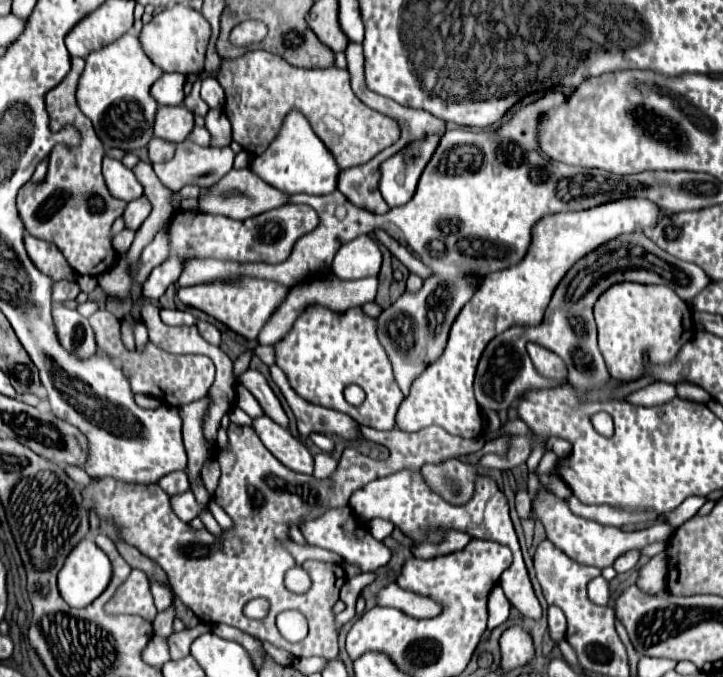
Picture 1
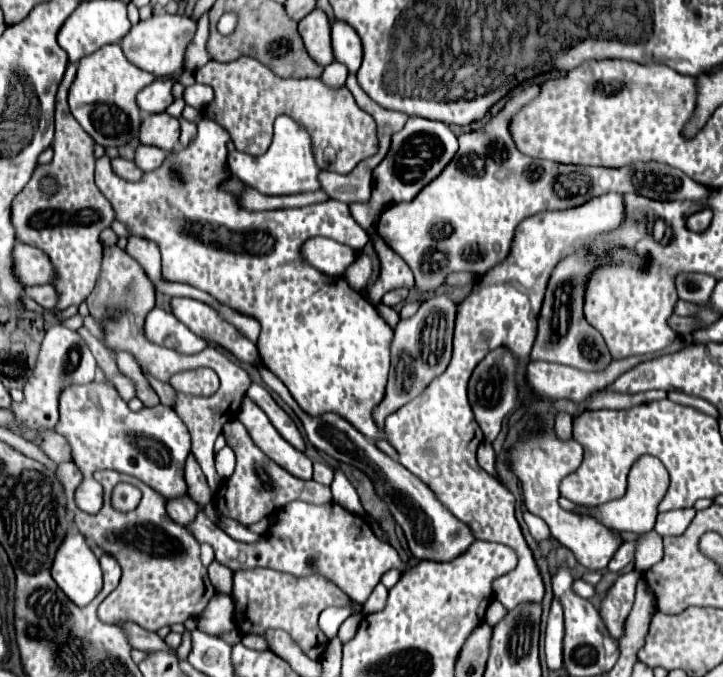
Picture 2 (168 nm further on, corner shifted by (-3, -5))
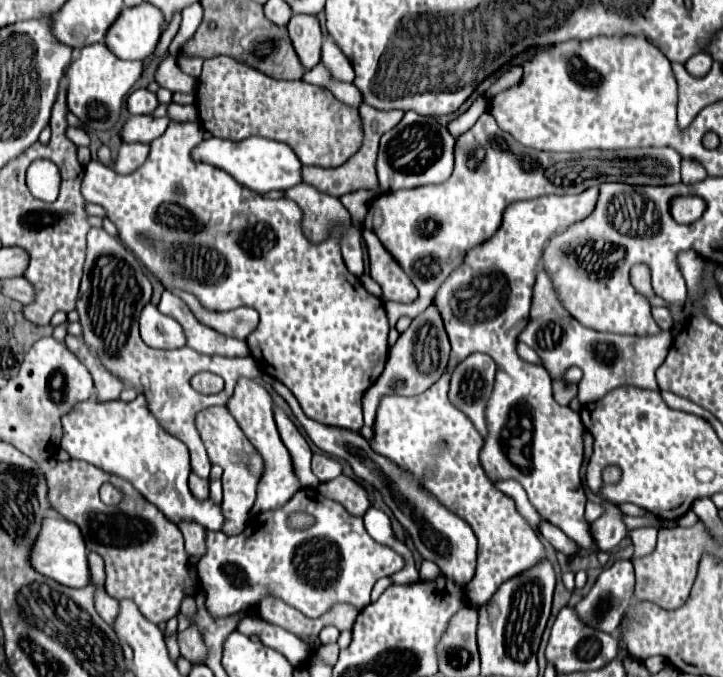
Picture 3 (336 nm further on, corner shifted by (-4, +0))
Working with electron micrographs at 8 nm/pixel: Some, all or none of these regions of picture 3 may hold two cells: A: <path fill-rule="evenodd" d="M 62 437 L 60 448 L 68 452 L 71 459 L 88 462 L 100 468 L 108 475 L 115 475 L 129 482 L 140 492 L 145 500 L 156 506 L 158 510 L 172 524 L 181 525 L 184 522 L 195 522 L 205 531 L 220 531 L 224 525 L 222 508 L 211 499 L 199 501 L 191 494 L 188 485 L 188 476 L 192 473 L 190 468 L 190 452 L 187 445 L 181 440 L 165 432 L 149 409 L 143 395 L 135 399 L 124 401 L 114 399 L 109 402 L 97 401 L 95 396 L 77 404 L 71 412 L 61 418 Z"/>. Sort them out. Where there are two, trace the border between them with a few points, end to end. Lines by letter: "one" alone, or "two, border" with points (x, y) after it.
A: one

